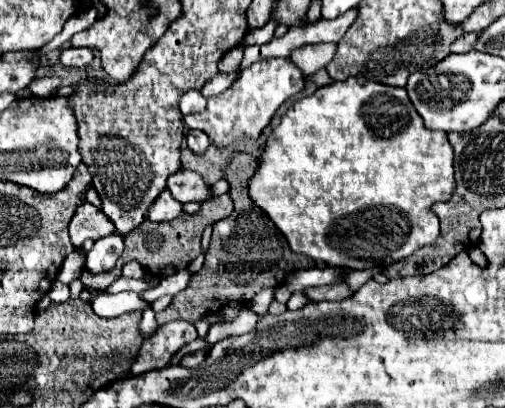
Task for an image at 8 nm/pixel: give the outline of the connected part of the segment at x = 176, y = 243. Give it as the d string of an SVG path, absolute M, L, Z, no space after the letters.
M223 194L223 196L217 196L217 198L203 202L203 206L197 214L181 214L171 222L149 222L149 220L145 220L141 226L137 226L137 230L131 230L125 236L125 250L123 250L123 254L117 260L113 270L107 270L101 274L89 274L87 270L83 270L81 280L87 288L105 290L109 284L113 284L121 276L121 266L127 260L137 260L149 274L153 274L157 278L173 276L175 272L187 268L187 264L201 254L201 236L203 236L205 226L213 224L221 218L227 218L231 212L233 212L233 200L229 194Z

